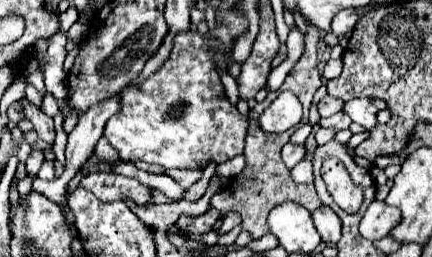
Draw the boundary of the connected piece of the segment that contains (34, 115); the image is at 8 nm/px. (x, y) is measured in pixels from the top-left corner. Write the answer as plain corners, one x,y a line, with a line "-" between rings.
25,98
21,100
21,104
23,104
23,112
25,112
25,118
29,118
31,120
31,124
33,124
33,128
35,128
35,132
39,134
39,138
41,140
45,140
49,146
53,146
53,142
55,142
55,130
53,130
53,118
49,118
49,116
45,116
37,106
31,106

